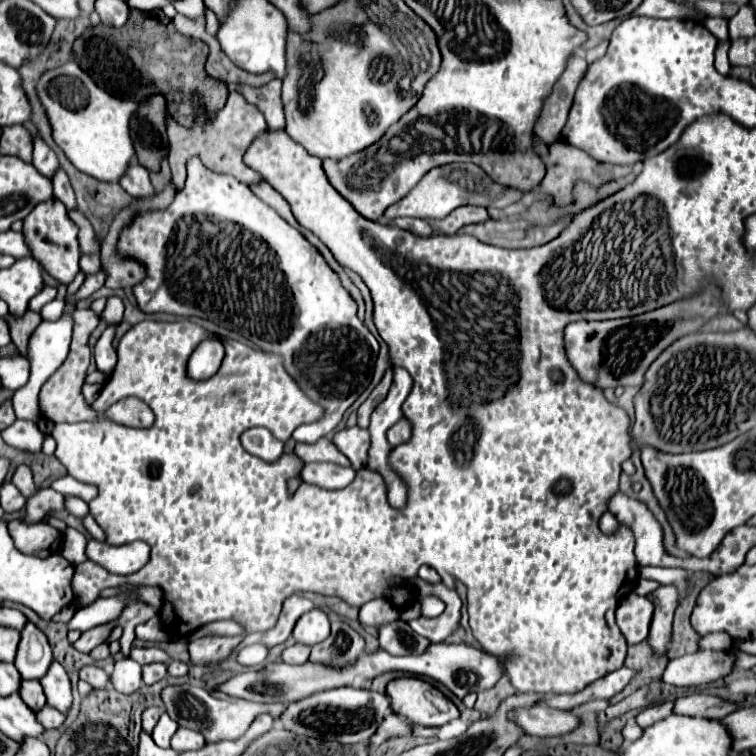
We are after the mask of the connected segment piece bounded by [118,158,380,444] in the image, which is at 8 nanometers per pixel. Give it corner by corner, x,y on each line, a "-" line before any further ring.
190,158
186,186
174,196
168,210
138,216
120,234
118,248
122,256
140,260
148,270
146,280
134,286
134,296
142,312
200,316
218,326
240,332
258,348
264,348
264,352
284,356
288,374
296,378
314,402
320,402
320,406
326,408
322,420
302,424
294,430
292,438
296,442
314,444
330,434
340,424
344,412
370,384
380,346
362,320
358,320
356,302
342,288
338,274
296,228
232,176
216,174
204,168
198,158

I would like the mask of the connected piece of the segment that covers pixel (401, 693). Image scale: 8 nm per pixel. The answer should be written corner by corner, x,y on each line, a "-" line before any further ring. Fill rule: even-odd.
398,678
386,686
390,706
396,714
418,726
438,728
458,718
460,712
440,690
418,678

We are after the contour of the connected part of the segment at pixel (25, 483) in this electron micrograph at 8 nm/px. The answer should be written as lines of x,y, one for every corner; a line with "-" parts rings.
18,466
12,482
16,484
16,488
18,488
26,498
30,498
30,496
34,496
34,494
38,492
38,488
36,488
36,484
34,484
34,480
32,480
32,472
30,472
28,466

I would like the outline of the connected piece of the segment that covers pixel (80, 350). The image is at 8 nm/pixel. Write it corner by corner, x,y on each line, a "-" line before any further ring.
76,309
74,314
74,336
72,336
72,346
70,346
70,354
64,360
64,364
56,370
56,374
52,378
48,378
46,386
40,390
40,412
42,416
46,416
52,422
78,422
78,420
94,420
98,416
98,412
94,412
82,394
82,386
84,386
86,378
86,368
89,367
92,350
88,346
88,338
90,332
100,324
101,319
91,309

